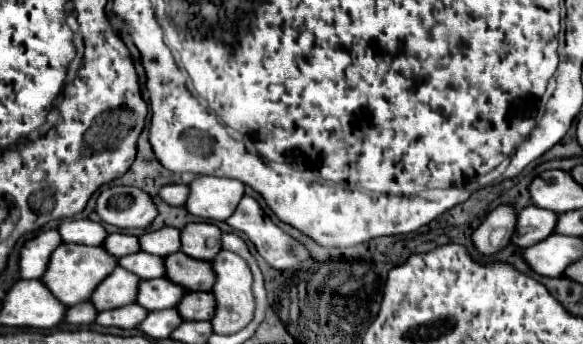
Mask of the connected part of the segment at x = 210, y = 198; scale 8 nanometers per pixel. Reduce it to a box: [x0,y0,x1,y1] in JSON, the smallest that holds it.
[184,176,244,220]

